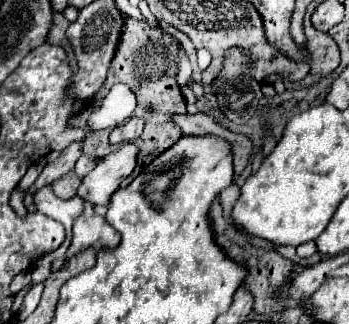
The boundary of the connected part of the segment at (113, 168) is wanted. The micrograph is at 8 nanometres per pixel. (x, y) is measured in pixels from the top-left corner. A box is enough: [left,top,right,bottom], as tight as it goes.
[78,144,138,206]

